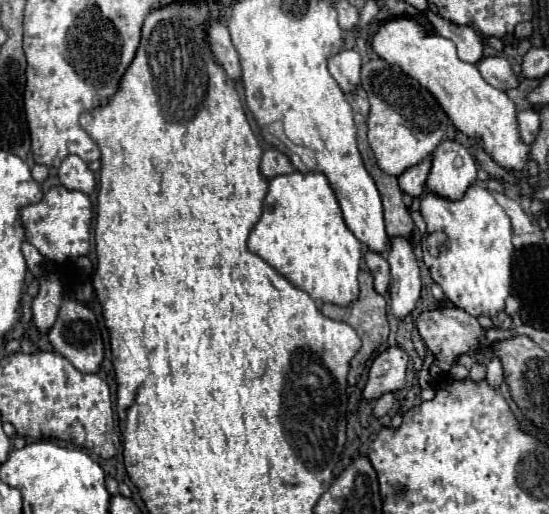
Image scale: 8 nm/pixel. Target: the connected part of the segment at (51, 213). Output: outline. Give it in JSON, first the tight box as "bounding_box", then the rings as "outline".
{"bounding_box":[20,186,92,266],"outline":[[[54,186],[40,202],[20,208],[20,218],[26,230],[24,234],[26,242],[36,246],[36,250],[50,262],[50,266],[58,262],[72,262],[88,254],[92,204],[84,192],[68,190],[64,186]]]}

